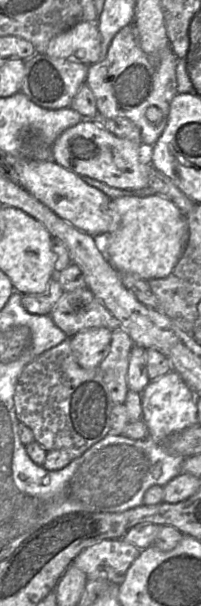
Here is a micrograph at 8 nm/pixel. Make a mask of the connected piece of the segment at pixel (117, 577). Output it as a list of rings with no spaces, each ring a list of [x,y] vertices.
[[[106,539],[84,549],[72,564],[89,579],[103,579],[120,585],[141,550],[122,539]]]

